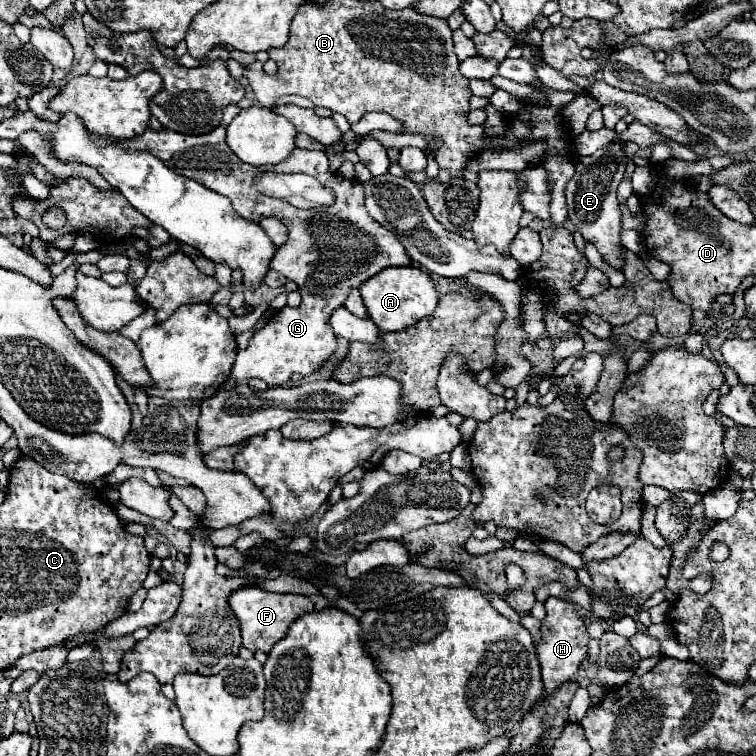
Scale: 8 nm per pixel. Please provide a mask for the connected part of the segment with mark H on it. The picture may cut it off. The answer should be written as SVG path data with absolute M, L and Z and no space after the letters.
M550 596L544 602L544 606L546 606L546 618L540 624L540 640L536 644L536 654L538 654L540 670L542 670L544 696L534 706L540 706L542 702L546 702L546 698L550 698L550 694L554 694L554 690L558 690L558 686L562 686L564 682L574 678L582 660L588 654L588 640L590 640L582 618L578 616L578 612L574 610L574 606L570 602Z

